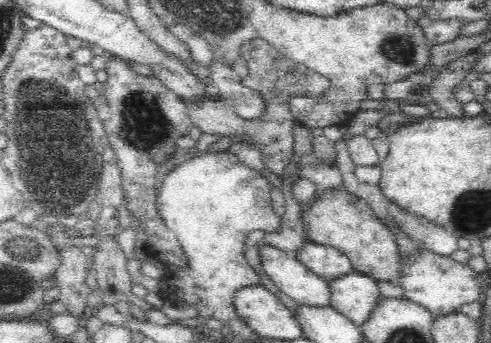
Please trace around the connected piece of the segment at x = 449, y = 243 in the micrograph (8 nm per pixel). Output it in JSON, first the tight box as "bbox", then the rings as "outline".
{"bbox":[387,202,457,258],"outline":[[[387,202],[388,213],[403,224],[403,230],[407,230],[409,237],[415,236],[415,240],[423,242],[427,249],[441,257],[450,258],[457,249],[457,238],[442,227],[428,223],[422,217],[410,215],[400,211],[394,203]]]}

